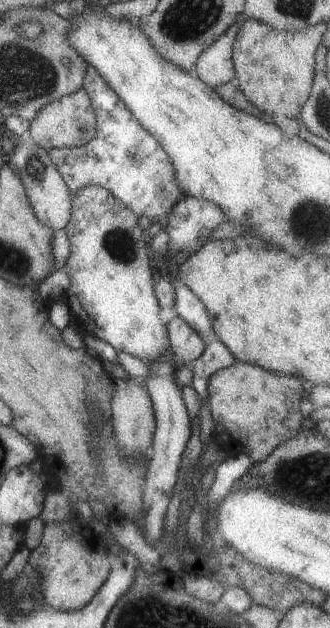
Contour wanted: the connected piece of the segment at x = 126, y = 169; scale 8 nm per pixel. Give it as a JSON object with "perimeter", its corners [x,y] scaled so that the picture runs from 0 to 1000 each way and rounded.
{"perimeter":[[[270,104],[255,121],[252,143],[261,146],[288,183],[288,213],[242,236],[145,237],[145,248],[212,309],[230,312],[242,299],[279,293],[321,299],[339,314],[400,341],[455,349],[488,361],[503,357],[521,328],[552,315],[545,296],[527,283],[527,268],[491,232],[388,178],[358,153],[315,134],[303,118]]]}

